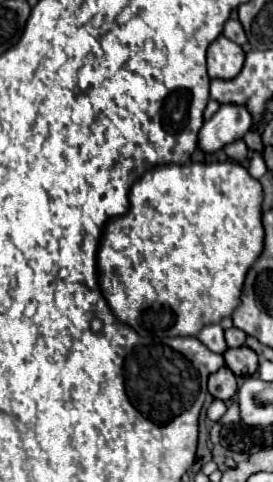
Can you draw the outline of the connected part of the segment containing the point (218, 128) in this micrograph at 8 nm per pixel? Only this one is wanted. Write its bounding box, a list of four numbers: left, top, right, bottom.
[197,105,251,153]

